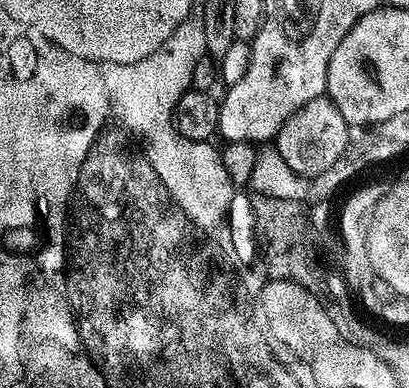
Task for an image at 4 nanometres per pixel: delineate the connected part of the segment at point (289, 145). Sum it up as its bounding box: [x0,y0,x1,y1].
[273,94,349,181]

